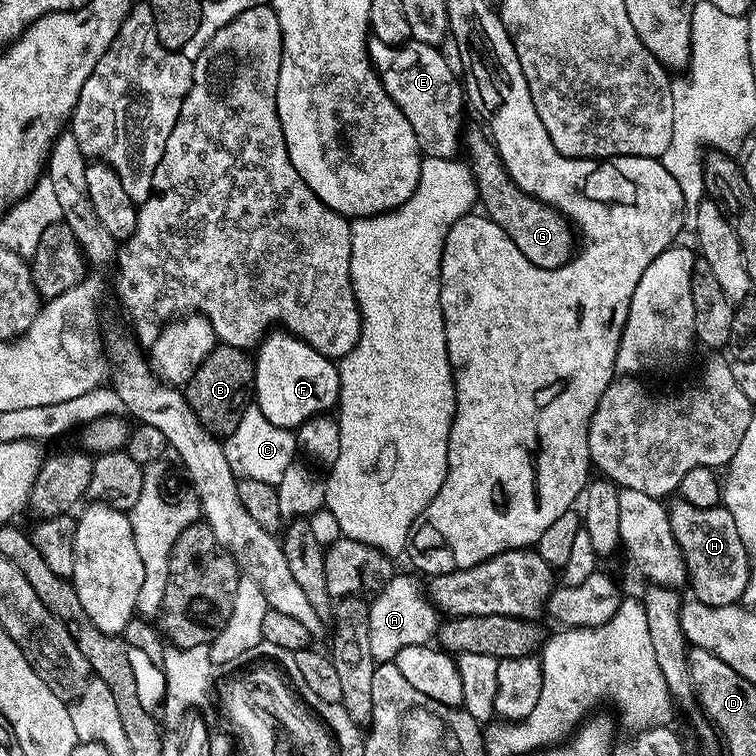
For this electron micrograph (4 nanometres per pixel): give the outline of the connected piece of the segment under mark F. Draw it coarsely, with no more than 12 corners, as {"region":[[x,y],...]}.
{"region":[[291,332],[255,349],[254,404],[296,430],[339,405],[337,361]]}

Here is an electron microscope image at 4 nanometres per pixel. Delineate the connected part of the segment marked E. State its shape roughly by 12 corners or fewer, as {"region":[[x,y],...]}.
{"region":[[434,44],[368,56],[421,153],[462,148],[466,89]]}

